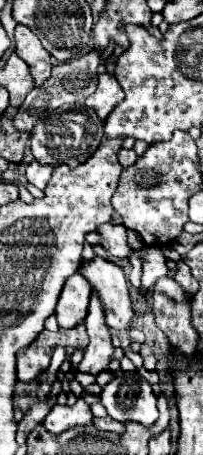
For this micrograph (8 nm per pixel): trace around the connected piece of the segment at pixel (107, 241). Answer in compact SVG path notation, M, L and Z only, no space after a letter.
M105 222L97 228L97 232L101 234L101 246L117 256L117 258L127 258L131 248L127 246L127 234L125 234L125 226L115 224L115 222Z

